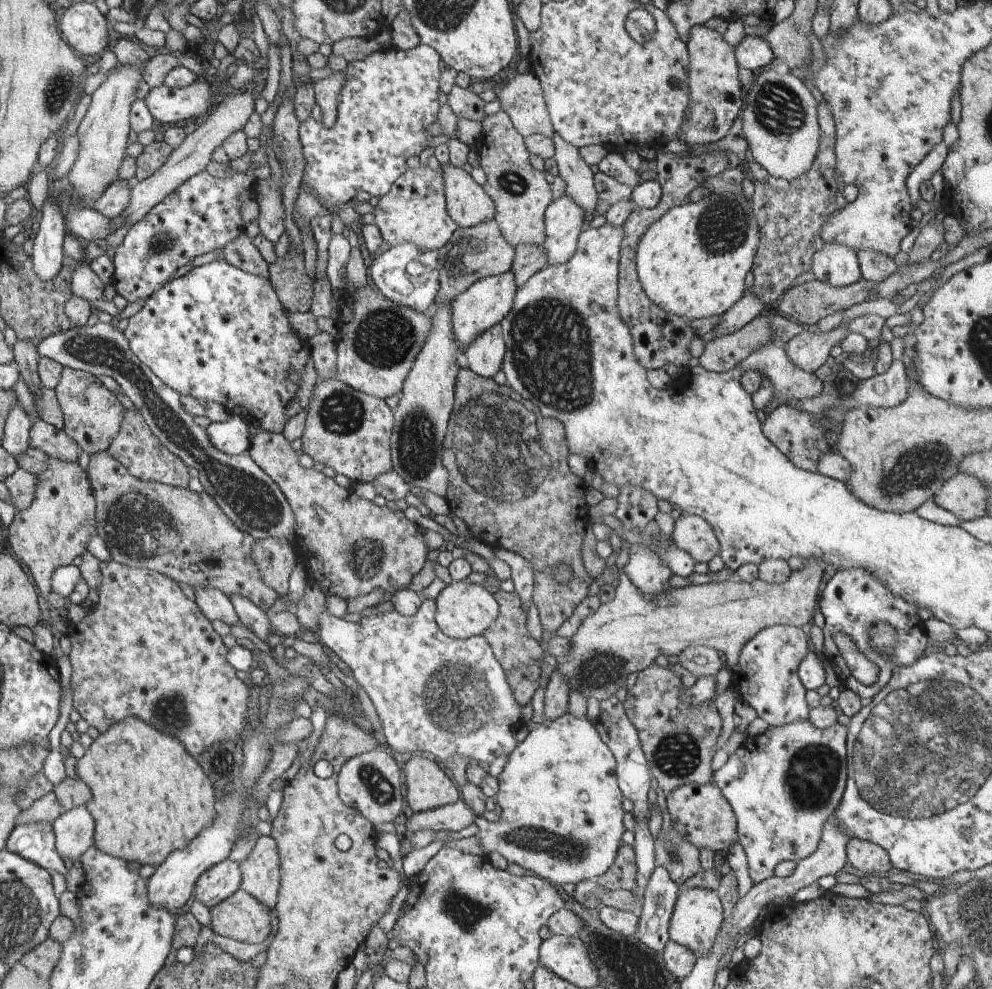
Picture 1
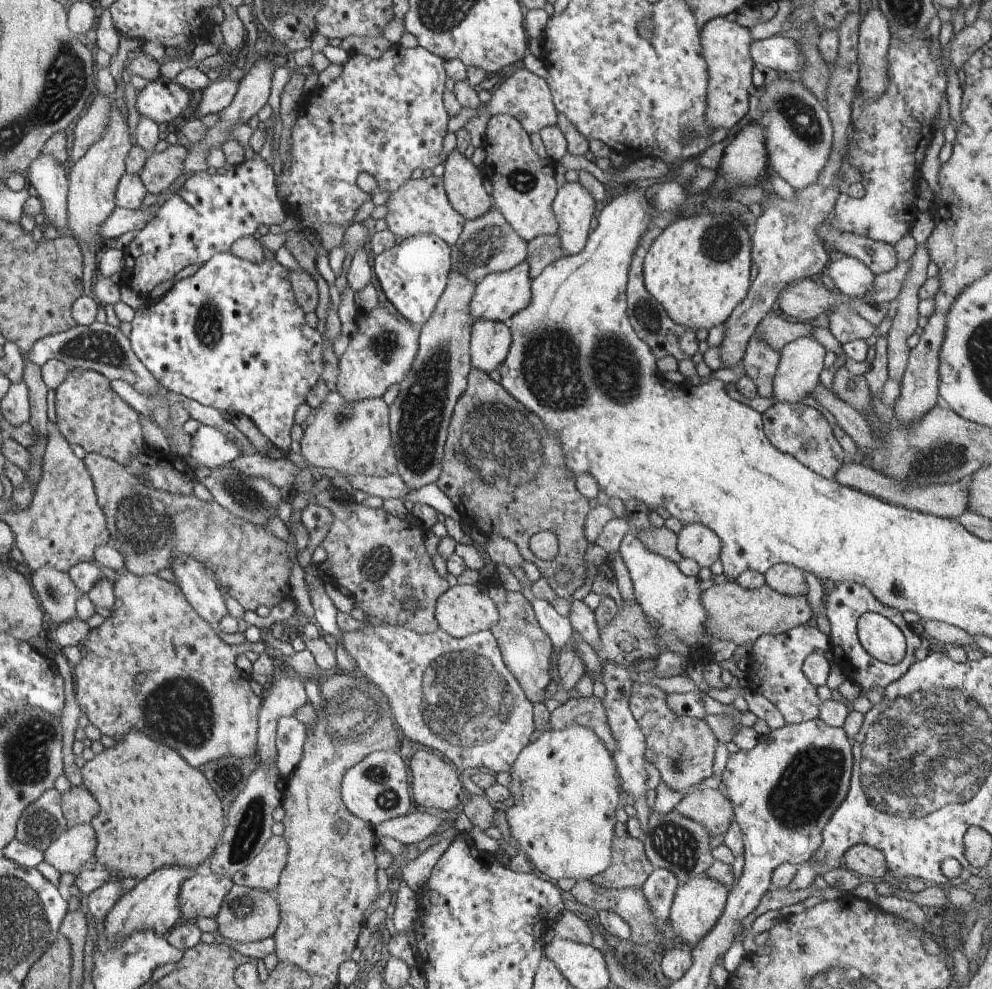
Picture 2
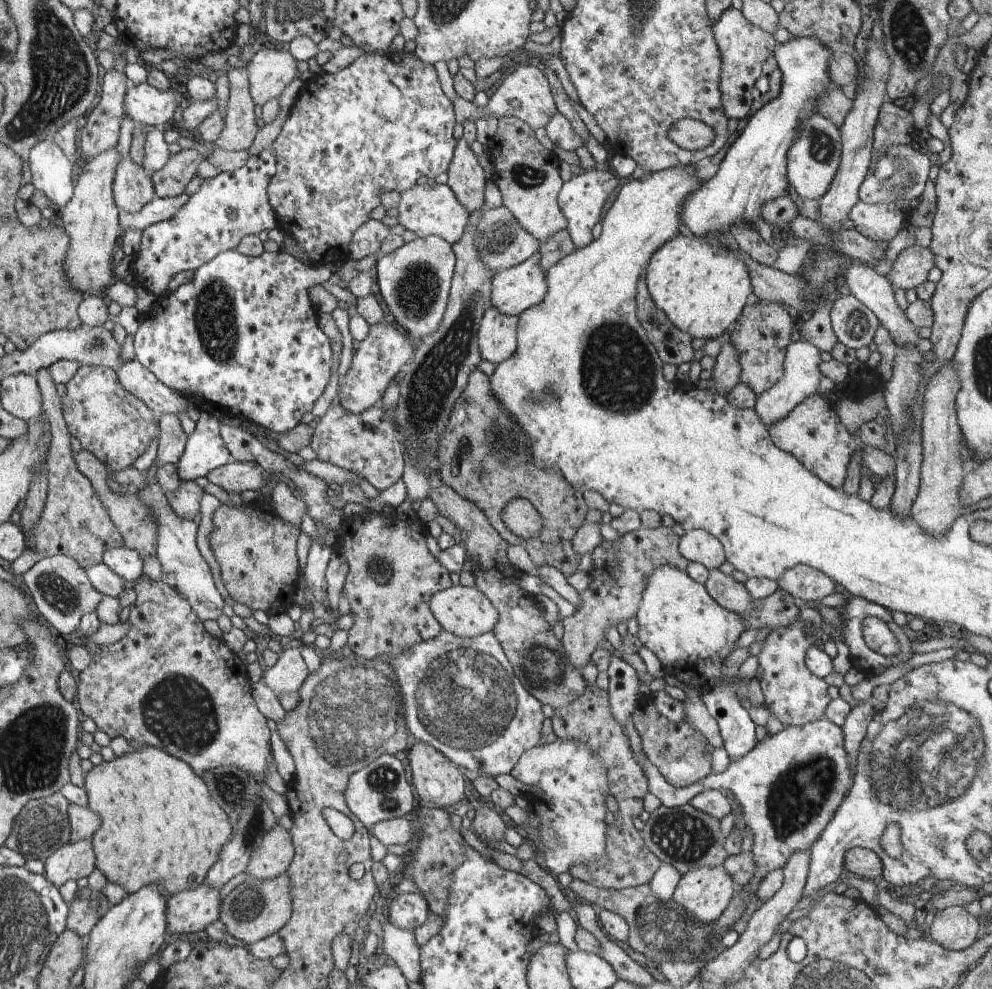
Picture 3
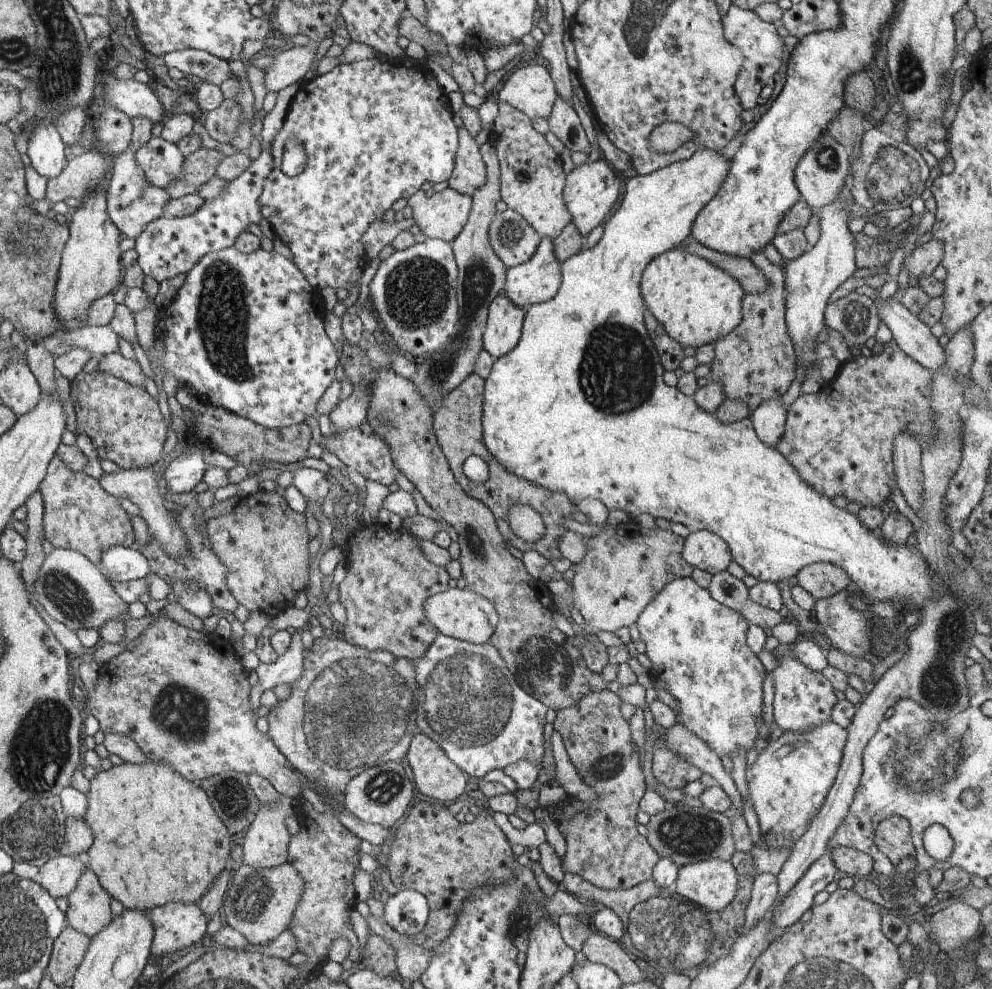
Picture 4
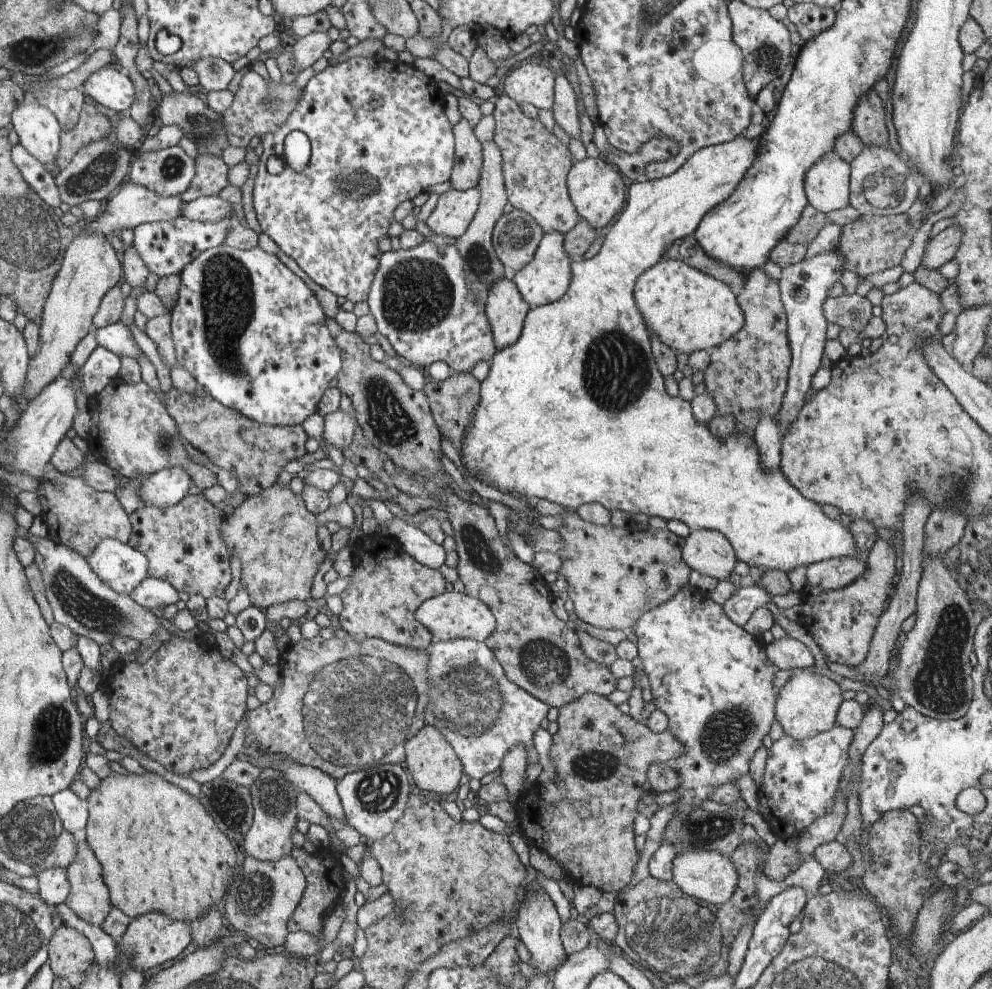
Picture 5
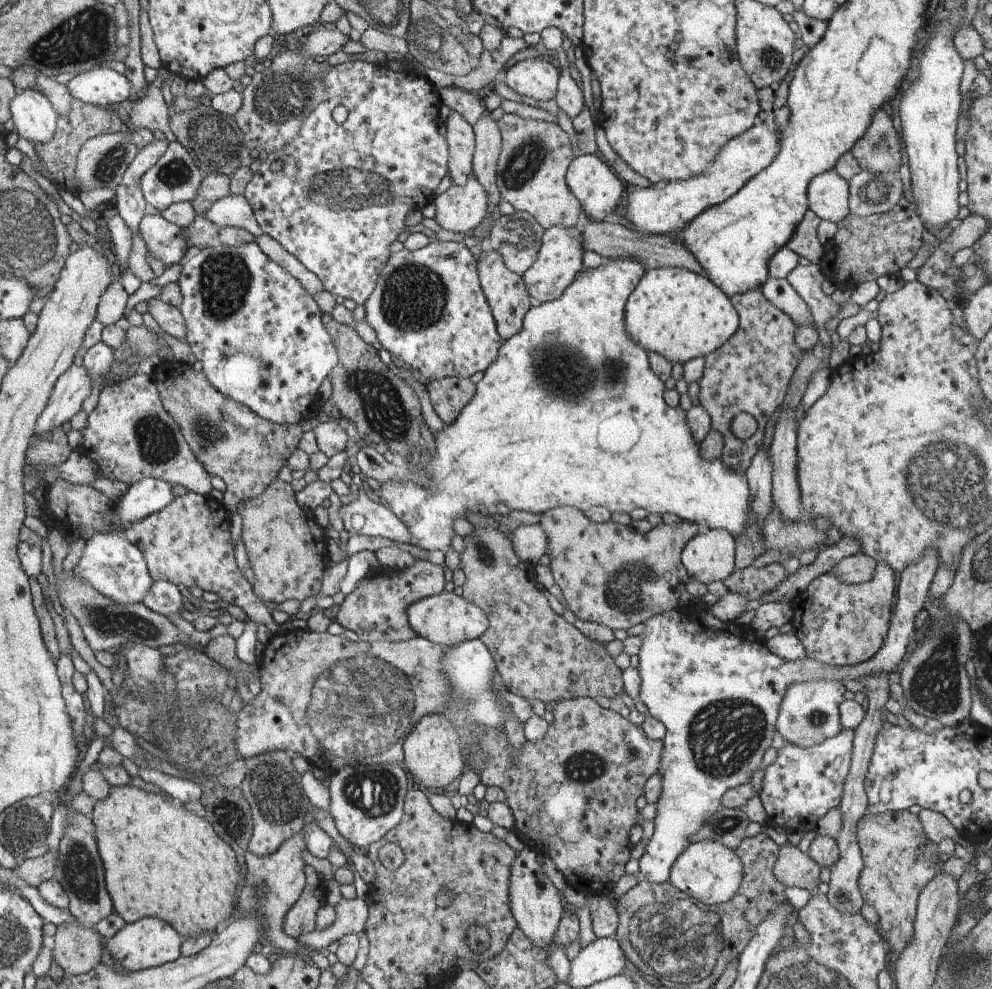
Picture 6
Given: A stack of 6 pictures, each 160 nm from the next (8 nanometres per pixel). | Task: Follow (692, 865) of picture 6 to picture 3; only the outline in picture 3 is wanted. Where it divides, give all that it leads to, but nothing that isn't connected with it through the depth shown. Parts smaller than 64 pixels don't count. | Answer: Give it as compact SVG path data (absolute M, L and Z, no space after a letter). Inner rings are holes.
M703 866L679 877L671 900L697 921L711 924L730 904L735 890L722 866Z

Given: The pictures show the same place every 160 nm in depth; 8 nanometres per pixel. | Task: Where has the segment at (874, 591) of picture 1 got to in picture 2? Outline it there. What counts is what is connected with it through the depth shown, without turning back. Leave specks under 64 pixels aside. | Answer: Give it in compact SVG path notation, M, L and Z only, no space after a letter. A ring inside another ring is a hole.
M850 582L835 584L835 586L836 588L833 588L833 591L825 596L827 602L822 606L823 613L830 624L829 649L835 662L841 668L845 678L857 683L862 688L862 692L872 686L885 688L890 682L897 680L908 669L908 666L911 666L911 663L916 661L913 652L922 645L919 639L920 636L911 631L910 625L903 621L900 612L891 607L883 606L864 586ZM864 612L882 614L895 626L898 626L899 630L904 634L906 642L905 656L897 664L888 665L871 658L859 644L856 635L856 622Z

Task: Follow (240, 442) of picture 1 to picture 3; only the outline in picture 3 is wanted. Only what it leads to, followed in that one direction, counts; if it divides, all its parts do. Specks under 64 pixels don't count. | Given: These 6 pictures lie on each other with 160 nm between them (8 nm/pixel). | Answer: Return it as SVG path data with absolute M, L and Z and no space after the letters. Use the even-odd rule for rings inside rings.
M201 412L194 431L186 437L182 453L175 462L180 481L203 478L227 462L230 454L222 441L219 427L213 415Z

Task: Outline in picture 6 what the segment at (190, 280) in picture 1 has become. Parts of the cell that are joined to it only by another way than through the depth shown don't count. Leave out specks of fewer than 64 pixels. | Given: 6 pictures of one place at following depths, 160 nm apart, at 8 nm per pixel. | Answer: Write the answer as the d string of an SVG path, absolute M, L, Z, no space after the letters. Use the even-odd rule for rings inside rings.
M253 240L239 246L218 245L190 253L177 283L182 296L178 309L186 322L184 340L201 362L201 371L211 386L272 423L298 424L315 416L317 386L337 364L337 348L333 348L330 334L321 326L322 314L313 297L295 278L269 260Z

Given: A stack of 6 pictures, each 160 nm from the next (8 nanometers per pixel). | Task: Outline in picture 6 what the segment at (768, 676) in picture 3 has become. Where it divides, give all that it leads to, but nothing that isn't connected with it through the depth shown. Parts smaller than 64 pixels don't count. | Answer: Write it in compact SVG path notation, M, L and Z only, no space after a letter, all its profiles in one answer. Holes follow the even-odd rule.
M818 680L792 684L781 699L774 730L783 740L802 749L835 736L842 729L838 706L843 700L843 692L845 687L841 681Z

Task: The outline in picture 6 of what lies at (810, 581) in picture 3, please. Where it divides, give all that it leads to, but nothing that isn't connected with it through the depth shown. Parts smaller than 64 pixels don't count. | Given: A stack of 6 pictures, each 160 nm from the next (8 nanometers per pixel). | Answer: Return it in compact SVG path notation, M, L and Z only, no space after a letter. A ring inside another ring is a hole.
M857 552L843 557L830 572L848 583L864 583L871 580L875 567L876 562L870 556Z

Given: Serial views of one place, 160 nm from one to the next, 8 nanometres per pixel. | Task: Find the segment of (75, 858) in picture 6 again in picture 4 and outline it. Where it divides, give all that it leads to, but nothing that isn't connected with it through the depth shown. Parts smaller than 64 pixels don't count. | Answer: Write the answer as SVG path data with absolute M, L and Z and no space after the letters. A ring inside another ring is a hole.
M85 868L75 888L66 896L67 924L90 937L109 923L109 896L103 892L95 873Z

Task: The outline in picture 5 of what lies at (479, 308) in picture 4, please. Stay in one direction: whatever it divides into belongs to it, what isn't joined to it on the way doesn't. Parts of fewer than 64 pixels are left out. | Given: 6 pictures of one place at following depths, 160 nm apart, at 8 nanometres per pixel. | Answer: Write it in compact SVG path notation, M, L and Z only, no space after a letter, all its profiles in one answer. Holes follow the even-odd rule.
M491 139L482 144L483 164L478 174L477 188L480 190L480 202L476 216L470 222L470 226L461 237L456 238L455 246L465 262L465 280L471 294L475 294L477 304L485 300L489 286L495 284L499 277L503 277L504 268L502 262L495 254L493 245L493 228L498 218L502 216L501 209L506 200L505 183L502 181L502 157L498 146Z

